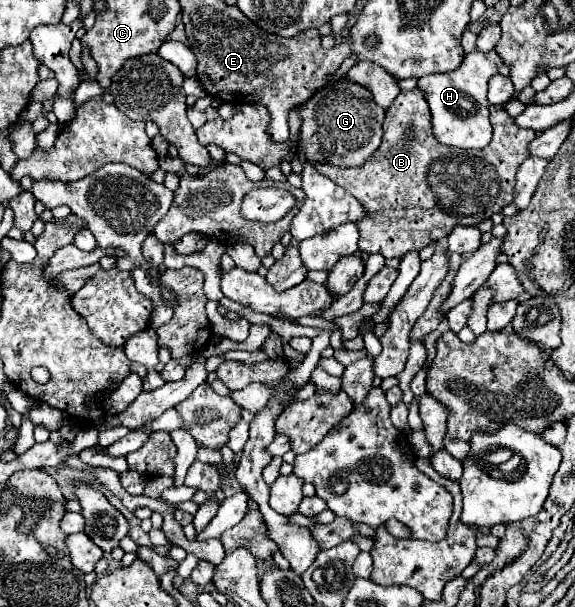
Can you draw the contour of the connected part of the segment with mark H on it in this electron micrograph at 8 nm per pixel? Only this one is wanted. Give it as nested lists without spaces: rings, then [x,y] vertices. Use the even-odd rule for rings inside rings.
[[[492,50],[488,54],[484,52],[470,52],[464,56],[462,64],[450,72],[450,74],[430,74],[430,76],[424,76],[418,80],[418,88],[424,92],[426,96],[426,102],[428,102],[428,108],[430,108],[430,114],[432,114],[432,136],[440,142],[440,144],[446,144],[446,146],[452,146],[452,148],[462,148],[462,150],[482,150],[490,144],[492,140],[492,126],[490,126],[490,120],[488,120],[488,98],[486,98],[486,92],[488,92],[488,80],[498,72],[498,68],[502,66],[502,58]]]

